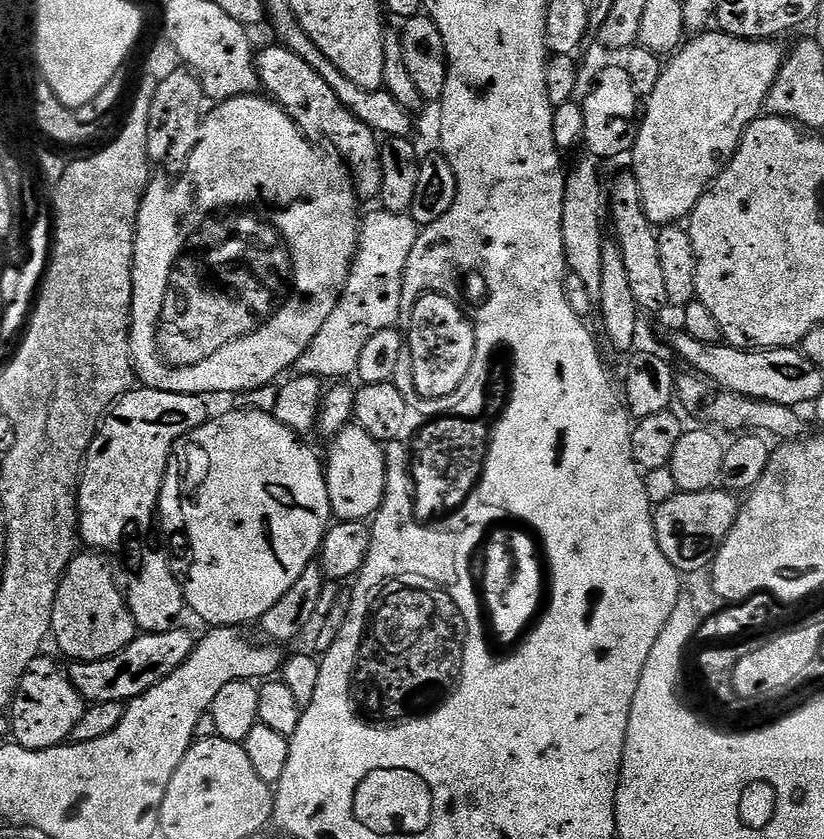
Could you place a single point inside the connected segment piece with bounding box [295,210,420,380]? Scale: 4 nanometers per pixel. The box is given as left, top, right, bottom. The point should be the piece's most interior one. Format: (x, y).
(371, 301)

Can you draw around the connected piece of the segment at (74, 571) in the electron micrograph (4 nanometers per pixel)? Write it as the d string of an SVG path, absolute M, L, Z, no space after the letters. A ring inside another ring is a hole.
M95 550L73 555L60 580L52 611L51 635L73 661L101 660L118 654L136 639L138 629L132 621L125 593L116 585L116 576L108 565L109 557Z

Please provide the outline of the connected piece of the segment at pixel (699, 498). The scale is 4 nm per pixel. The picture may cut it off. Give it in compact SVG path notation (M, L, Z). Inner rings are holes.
M723 490L681 492L669 500L659 501L651 519L656 544L666 554L668 563L681 574L700 572L716 558L716 551L730 534L740 513L741 501L737 493Z

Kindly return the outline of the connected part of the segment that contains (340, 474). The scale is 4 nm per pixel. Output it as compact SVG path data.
M353 422L344 427L337 436L331 437L332 449L326 456L326 475L328 478L328 493L330 494L330 506L332 515L337 521L363 520L375 517L380 507L384 505L384 491L388 485L388 458L386 448L379 440L375 440L366 430L362 430L359 424Z

